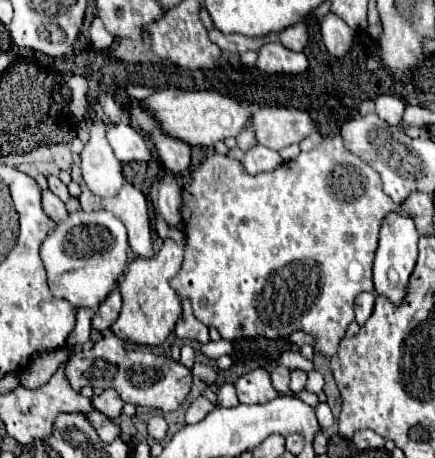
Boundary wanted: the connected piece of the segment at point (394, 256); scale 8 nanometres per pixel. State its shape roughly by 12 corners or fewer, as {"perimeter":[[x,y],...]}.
{"perimeter":[[405,211],[383,217],[373,281],[403,301],[419,233]]}

